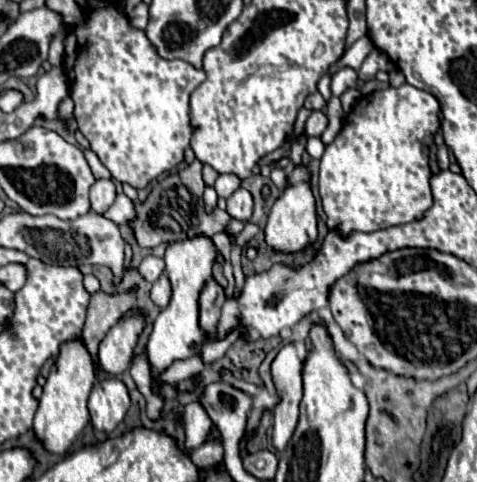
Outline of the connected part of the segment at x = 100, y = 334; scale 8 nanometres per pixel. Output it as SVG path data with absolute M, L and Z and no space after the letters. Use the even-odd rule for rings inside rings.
M96 292L96 294L92 294L90 306L88 306L86 326L82 332L82 344L88 348L88 352L92 356L92 364L94 364L96 374L100 372L98 356L96 356L98 344L102 342L106 332L116 324L116 320L120 320L134 304L136 304L134 292L124 292L124 294Z

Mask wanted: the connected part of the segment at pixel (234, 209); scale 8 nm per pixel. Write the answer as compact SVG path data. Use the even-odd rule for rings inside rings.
M238 188L228 200L228 208L226 212L230 214L230 218L236 218L240 222L248 222L252 216L252 196L248 190Z

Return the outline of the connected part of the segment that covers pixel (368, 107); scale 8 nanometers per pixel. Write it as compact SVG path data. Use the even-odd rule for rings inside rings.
M406 82L398 88L390 86L362 96L352 106L344 128L336 140L326 146L320 160L320 198L326 212L328 230L340 230L346 238L350 232L376 232L390 226L408 224L424 216L424 212L432 206L432 172L428 166L428 154L440 126L438 112L438 100L430 92L418 90Z

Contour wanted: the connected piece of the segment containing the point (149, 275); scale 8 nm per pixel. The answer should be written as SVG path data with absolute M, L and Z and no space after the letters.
M146 256L140 266L138 272L148 280L148 282L156 282L158 276L164 272L164 260L156 258L156 256Z

